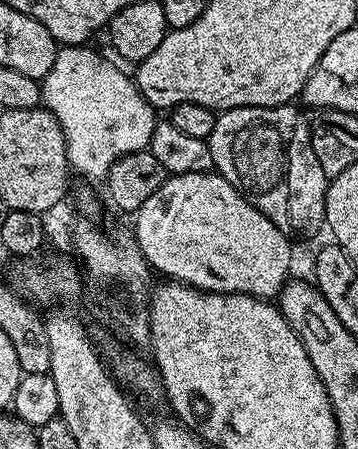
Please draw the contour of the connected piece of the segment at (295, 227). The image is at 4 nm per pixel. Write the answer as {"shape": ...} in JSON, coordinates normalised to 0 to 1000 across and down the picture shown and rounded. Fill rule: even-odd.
{"shape":[[[799,234],[620,247],[606,256],[578,312],[603,388],[623,392],[693,452],[712,457],[793,523],[810,528],[874,523],[908,506],[908,432],[919,419],[902,367],[891,367],[880,332],[869,332],[866,267],[858,256],[852,265],[849,245],[827,247],[824,241]]]}

